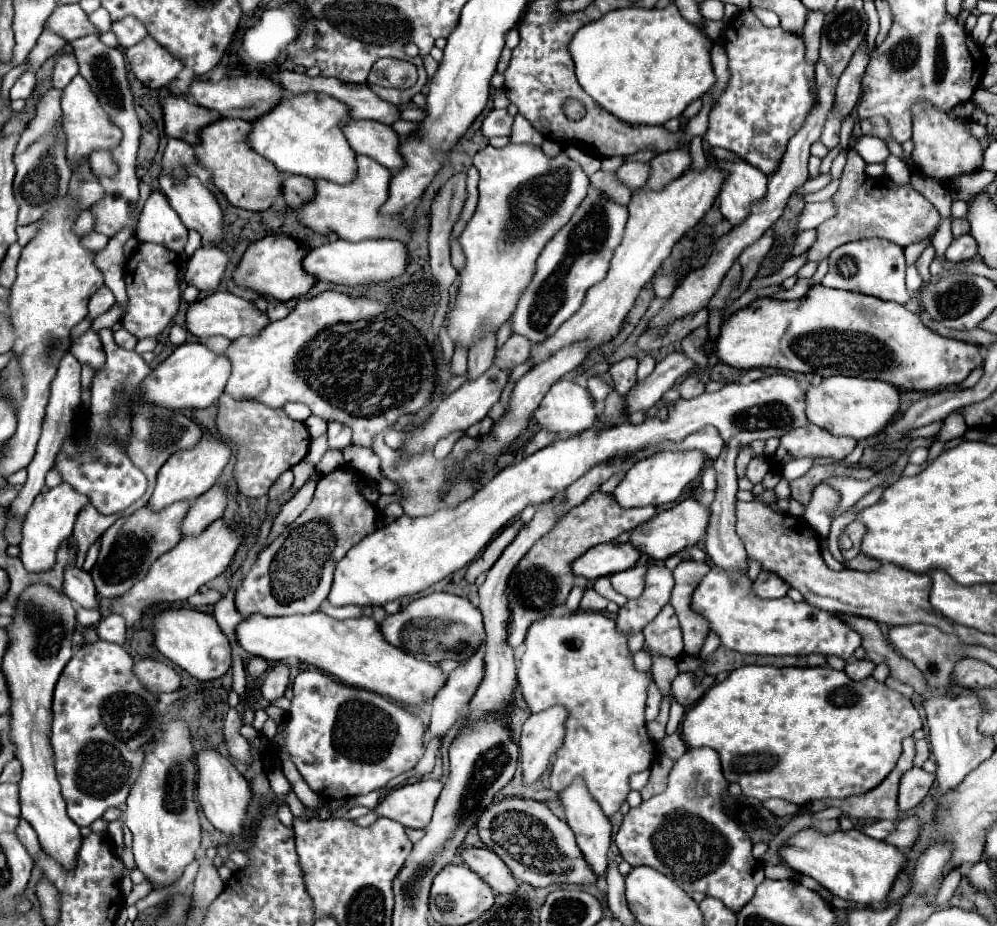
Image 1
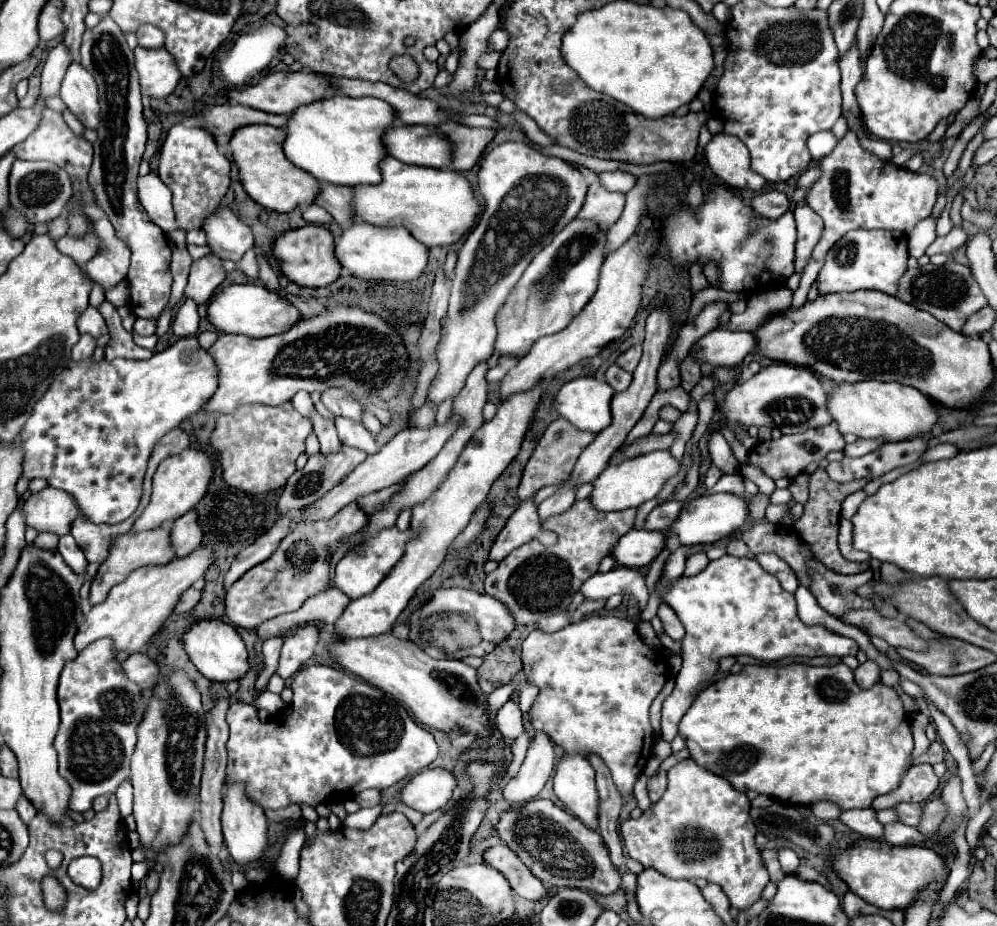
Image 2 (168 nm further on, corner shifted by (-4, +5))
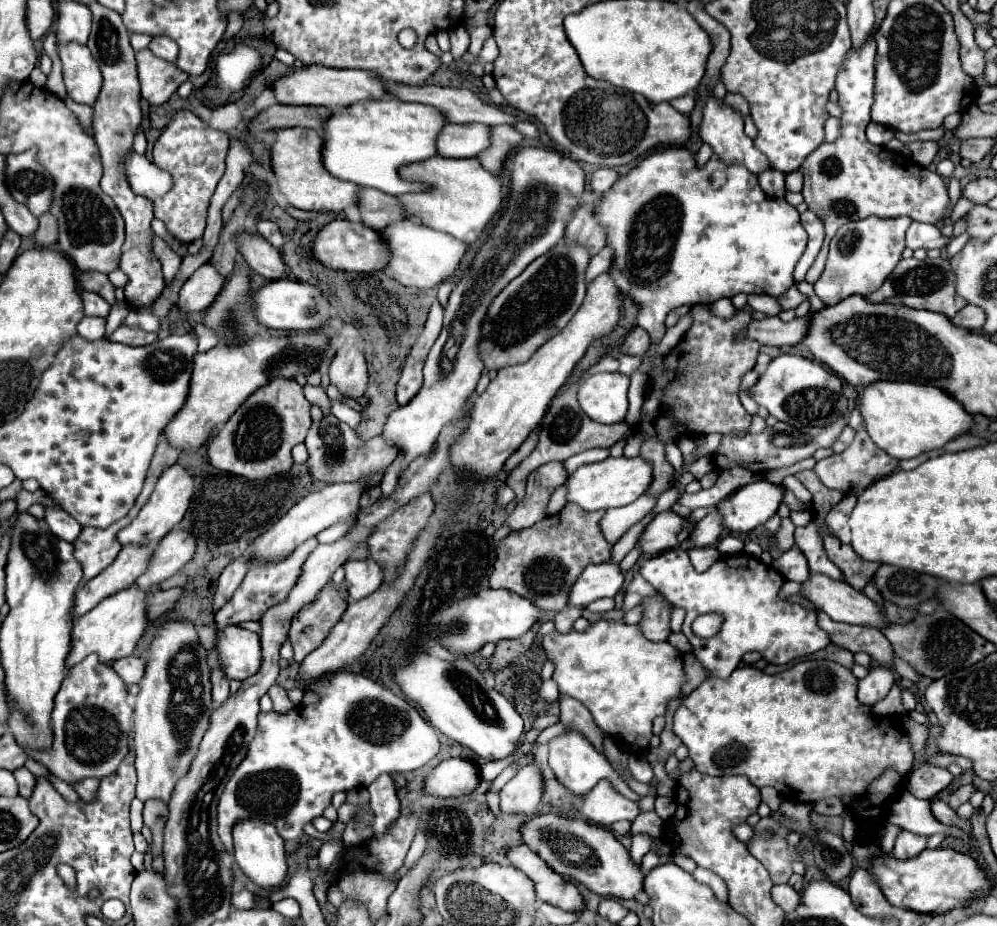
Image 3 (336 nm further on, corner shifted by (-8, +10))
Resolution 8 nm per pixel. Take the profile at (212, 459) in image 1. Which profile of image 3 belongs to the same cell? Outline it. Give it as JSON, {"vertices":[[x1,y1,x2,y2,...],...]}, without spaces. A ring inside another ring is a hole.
{"vertices":[[173,464,171,468,167,468,167,472,163,472,163,476,159,478,159,484,155,486,155,492,151,494,147,504,141,508,137,518,129,526,119,530,117,540,123,546,127,546,127,544,155,544,155,542,159,542,169,530,173,530,183,520,183,516,185,516,185,512,189,508,191,496,193,496,191,478,187,476,187,472,181,472,179,464]]}

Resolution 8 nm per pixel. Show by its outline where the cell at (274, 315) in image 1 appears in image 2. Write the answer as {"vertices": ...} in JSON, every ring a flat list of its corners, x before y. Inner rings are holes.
{"vertices":[[257,255,257,261,259,261,259,279,261,279,261,283,269,289,269,291,275,291,277,295,285,295,285,291,281,289,281,285,279,285,279,279,277,279,277,273,271,269,271,265,263,259,263,257,259,257]]}

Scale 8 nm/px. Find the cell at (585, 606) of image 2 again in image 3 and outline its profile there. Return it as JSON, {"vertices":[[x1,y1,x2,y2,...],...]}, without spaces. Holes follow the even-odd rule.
{"vertices":[[571,606,563,608,563,612,557,612,555,618,553,618,555,630,561,632,561,634,563,634,563,632,571,632,571,630,573,630,573,622,575,622,579,616,581,616,581,610,579,610,579,608,571,608]]}

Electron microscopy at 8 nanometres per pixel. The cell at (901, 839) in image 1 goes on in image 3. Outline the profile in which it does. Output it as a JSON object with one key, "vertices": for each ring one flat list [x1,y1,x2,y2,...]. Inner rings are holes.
{"vertices":[[973,784,961,786,961,788,957,788,957,790,955,790,955,792,949,796,949,800,947,800,947,802,949,802,949,804,955,808,955,810,957,810,957,808,959,808,963,802,967,802,967,800,971,798,971,794,973,794,973,792,975,792,975,786,973,786]]}

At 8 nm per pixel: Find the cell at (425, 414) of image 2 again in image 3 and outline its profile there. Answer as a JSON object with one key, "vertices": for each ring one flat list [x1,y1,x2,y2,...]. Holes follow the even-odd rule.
{"vertices":[[323,414,321,420,311,424,305,446,309,450,309,470,317,480,323,482,359,482,373,488,381,484,385,468,395,460,395,452,387,452,387,448,383,448,381,436,361,442,355,432,347,424,339,422,333,414]]}

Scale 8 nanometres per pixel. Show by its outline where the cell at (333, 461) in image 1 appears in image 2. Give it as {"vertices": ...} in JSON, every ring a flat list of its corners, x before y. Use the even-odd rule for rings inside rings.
{"vertices":[[313,413,313,415,311,415,311,421,313,421,313,427,315,427,313,431,315,431,317,437,319,437,323,455,337,453,337,451,343,447,343,443,341,443,341,439,337,437,337,429,335,429,333,421,323,419,319,413]]}

